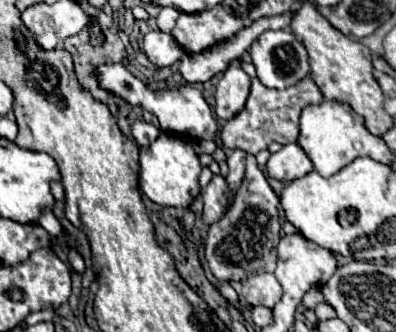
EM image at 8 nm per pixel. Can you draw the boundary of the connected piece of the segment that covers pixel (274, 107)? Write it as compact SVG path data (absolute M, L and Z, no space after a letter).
M258 78L252 80L252 90L248 96L248 102L244 110L234 116L226 126L220 130L222 146L228 150L246 150L250 154L258 154L260 150L266 150L270 142L296 142L300 136L300 114L310 104L322 104L324 96L318 92L318 86L306 78L298 86L290 86L286 90L270 90L258 82Z

